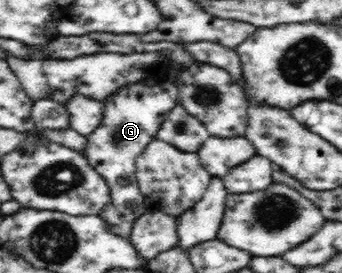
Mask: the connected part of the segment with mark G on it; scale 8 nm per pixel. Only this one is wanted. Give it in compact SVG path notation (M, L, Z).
M175 82L164 85L140 85L130 83L116 91L116 95L104 99L104 113L100 125L85 136L82 154L88 164L104 177L108 184L109 203L100 211L100 219L117 236L128 238L135 221L152 209L148 209L144 195L140 191L135 171L137 157L145 147L157 137L162 122L179 103L179 89Z

